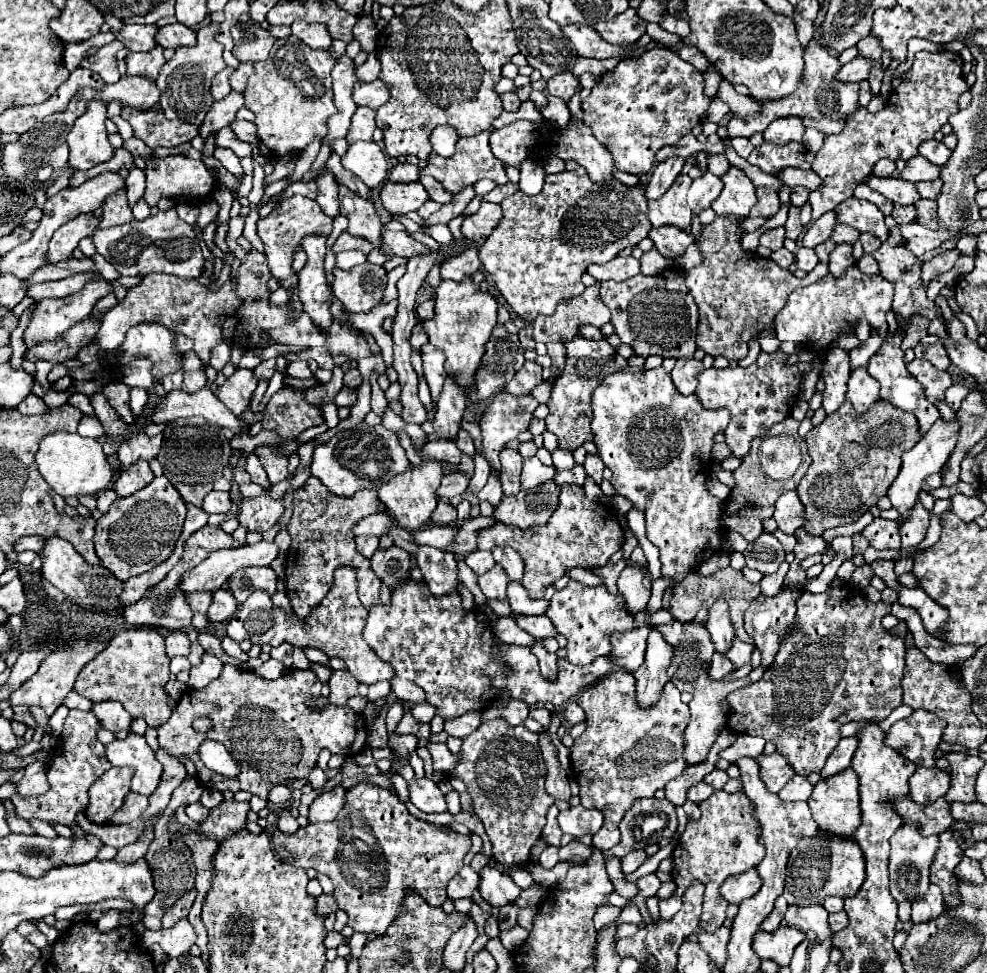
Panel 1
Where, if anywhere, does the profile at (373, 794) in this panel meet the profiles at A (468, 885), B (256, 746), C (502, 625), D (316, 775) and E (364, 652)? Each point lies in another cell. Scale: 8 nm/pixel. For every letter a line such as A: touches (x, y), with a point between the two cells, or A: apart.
A: touches (449, 880)
B: apart
C: apart
D: apart
E: apart

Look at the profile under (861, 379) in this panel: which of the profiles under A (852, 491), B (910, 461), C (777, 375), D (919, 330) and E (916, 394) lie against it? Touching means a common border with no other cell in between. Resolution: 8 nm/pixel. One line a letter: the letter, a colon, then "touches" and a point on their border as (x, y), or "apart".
A: touches (858, 411)
B: apart
C: apart
D: apart
E: touches (875, 379)

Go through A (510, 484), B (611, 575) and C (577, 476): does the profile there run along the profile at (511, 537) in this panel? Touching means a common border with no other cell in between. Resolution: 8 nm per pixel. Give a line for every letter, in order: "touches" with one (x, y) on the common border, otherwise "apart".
A: apart
B: touches (599, 567)
C: touches (571, 484)

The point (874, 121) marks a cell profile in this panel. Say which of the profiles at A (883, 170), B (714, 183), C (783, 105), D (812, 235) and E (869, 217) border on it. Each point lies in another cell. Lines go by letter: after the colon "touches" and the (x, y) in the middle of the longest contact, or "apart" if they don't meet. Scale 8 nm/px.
A: touches (879, 160)
B: apart
C: touches (843, 124)
D: touches (822, 214)
E: touches (841, 202)

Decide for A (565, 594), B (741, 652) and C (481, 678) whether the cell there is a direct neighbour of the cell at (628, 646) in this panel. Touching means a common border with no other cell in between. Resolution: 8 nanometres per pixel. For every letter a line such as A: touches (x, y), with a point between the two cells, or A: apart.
A: touches (610, 637)
B: apart
C: touches (613, 661)

